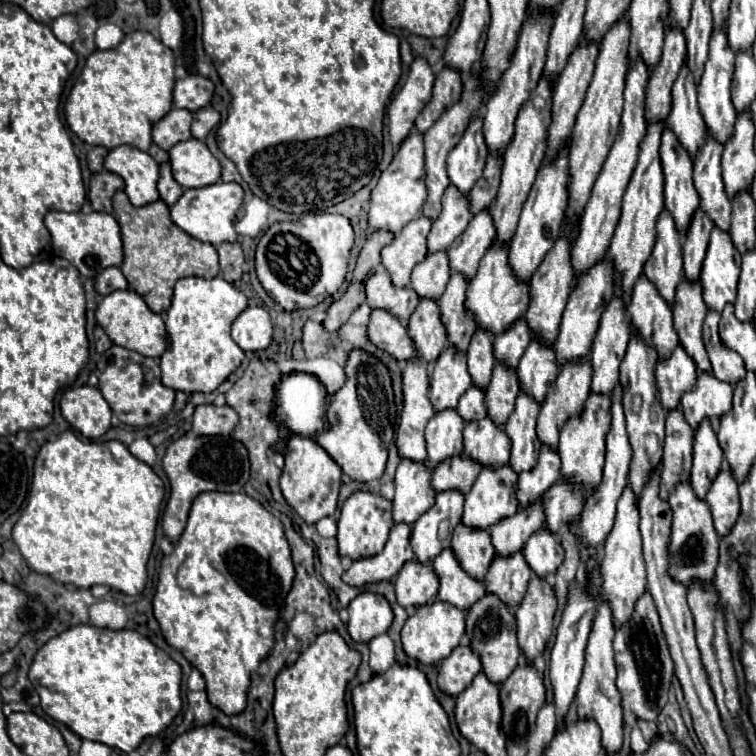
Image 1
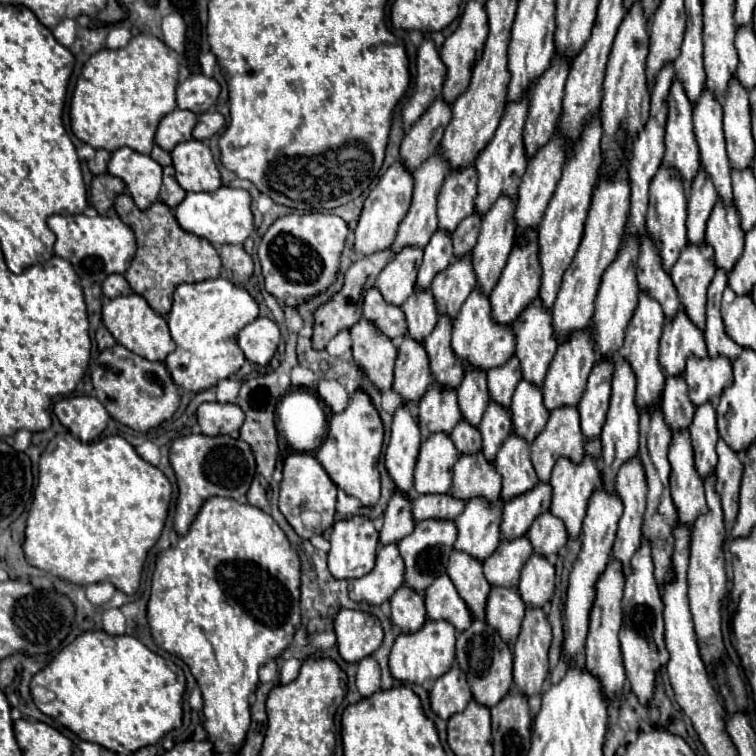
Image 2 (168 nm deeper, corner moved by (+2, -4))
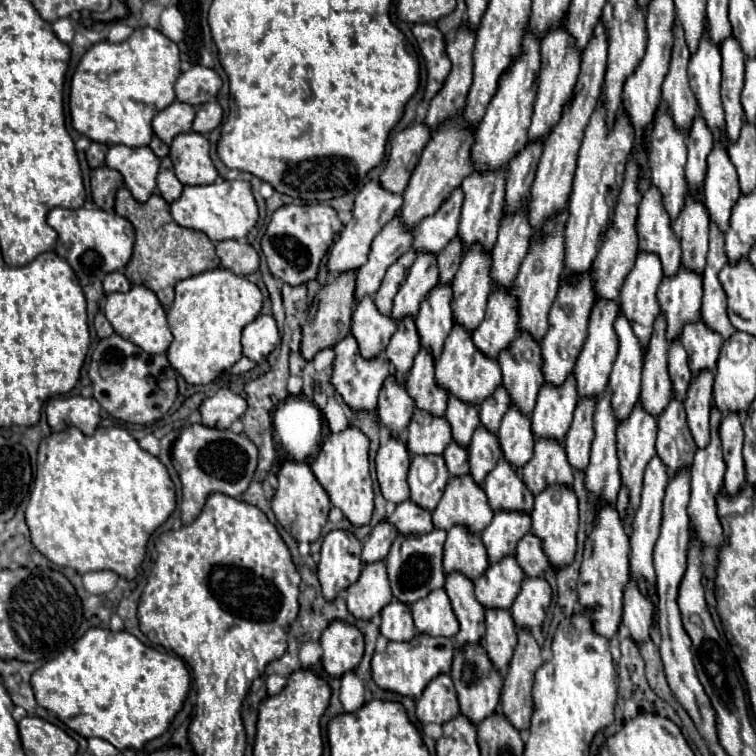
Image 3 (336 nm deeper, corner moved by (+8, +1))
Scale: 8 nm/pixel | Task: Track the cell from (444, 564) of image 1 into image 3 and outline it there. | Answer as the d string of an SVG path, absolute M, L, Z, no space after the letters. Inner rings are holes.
M444 589L432 591L428 597L416 601L410 609L414 625L420 633L430 637L454 637L458 633L458 621Z

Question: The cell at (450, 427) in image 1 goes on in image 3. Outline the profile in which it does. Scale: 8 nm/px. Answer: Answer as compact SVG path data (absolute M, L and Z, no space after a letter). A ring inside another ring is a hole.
M414 455L408 473L410 501L428 511L436 509L448 479L450 475L440 455L430 455L430 457Z

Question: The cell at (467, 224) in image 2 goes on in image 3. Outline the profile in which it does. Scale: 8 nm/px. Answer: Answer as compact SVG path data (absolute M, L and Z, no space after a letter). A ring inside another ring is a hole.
M452 239L450 245L438 255L438 269L440 269L440 285L450 285L462 261L462 243L460 239Z

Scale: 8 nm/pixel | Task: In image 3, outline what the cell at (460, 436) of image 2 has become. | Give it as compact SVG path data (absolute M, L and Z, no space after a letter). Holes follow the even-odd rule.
M454 441L446 447L444 451L444 461L446 461L446 469L450 473L450 477L462 477L464 473L468 473L468 451L462 449L460 445L456 445Z

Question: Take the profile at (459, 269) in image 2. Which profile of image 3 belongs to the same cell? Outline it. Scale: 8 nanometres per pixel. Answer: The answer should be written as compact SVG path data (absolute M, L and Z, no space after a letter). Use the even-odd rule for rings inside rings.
M438 285L420 305L420 313L416 317L420 345L426 347L434 359L440 357L440 349L454 325L450 303L452 303L452 289L448 285Z

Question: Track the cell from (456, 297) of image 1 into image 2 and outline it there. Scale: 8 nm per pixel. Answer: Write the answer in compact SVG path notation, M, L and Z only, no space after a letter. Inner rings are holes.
M446 314L438 316L438 324L432 330L430 338L426 338L424 348L430 358L430 370L432 376L438 384L448 386L448 388L458 388L464 376L464 366L462 358L458 358L450 346L452 338L452 320Z

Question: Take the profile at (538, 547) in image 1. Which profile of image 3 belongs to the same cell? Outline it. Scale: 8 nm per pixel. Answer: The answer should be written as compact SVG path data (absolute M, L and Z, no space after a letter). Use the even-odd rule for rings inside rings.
M526 577L522 581L522 591L510 609L514 623L528 631L540 627L546 619L546 609L550 607L550 599L552 591L546 579Z

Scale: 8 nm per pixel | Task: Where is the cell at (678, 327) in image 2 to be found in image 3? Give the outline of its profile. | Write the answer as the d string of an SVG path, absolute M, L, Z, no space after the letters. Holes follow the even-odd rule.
M680 267L676 275L664 277L658 289L660 311L668 321L668 341L682 333L684 323L700 317L702 299L702 275Z

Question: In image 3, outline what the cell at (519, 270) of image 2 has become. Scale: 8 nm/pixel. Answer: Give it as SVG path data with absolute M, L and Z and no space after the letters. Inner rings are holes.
M494 289L488 297L488 309L482 325L474 331L472 341L480 353L498 359L500 349L508 349L518 333L518 303L510 291Z

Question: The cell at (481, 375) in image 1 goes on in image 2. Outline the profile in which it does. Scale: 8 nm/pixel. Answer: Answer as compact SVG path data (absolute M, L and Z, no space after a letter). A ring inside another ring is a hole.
M468 366L464 372L464 380L458 388L458 404L460 404L462 416L470 424L478 426L488 406L488 400L490 400L490 394L486 384L486 372L478 370L476 366Z

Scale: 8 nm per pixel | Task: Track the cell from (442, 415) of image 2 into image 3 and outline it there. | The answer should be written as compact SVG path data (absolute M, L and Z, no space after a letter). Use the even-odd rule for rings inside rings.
M420 409L414 411L414 417L408 425L406 447L414 455L442 455L452 441L450 425L444 417L432 417Z

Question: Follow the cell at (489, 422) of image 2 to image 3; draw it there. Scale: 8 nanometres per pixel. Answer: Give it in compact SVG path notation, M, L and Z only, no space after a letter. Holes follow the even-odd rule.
M480 425L474 431L472 443L468 447L468 463L470 463L472 479L478 485L482 485L484 477L492 471L492 465L496 465L500 457L502 457L502 449L500 449L498 437Z

